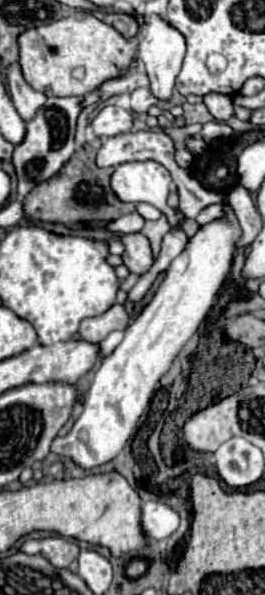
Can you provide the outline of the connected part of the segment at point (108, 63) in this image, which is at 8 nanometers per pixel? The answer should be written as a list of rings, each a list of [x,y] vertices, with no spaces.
[[[58,20],[54,24],[44,24],[40,28],[24,30],[18,36],[18,46],[20,46],[18,62],[20,62],[22,74],[34,90],[38,90],[46,96],[84,96],[84,94],[96,90],[104,80],[116,78],[126,72],[126,68],[130,66],[132,58],[138,52],[138,38],[126,40],[108,24],[88,24],[88,22],[76,20],[72,26],[72,24],[68,24],[68,20]]]

